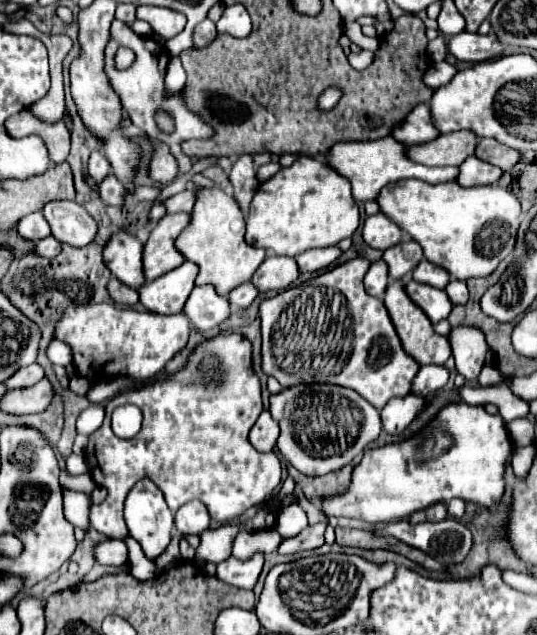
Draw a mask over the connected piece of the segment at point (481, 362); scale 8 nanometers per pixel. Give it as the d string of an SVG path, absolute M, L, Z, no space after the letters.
M459 326L451 330L449 342L457 372L465 378L465 382L477 382L479 372L485 366L485 352L489 348L483 332L471 326Z

